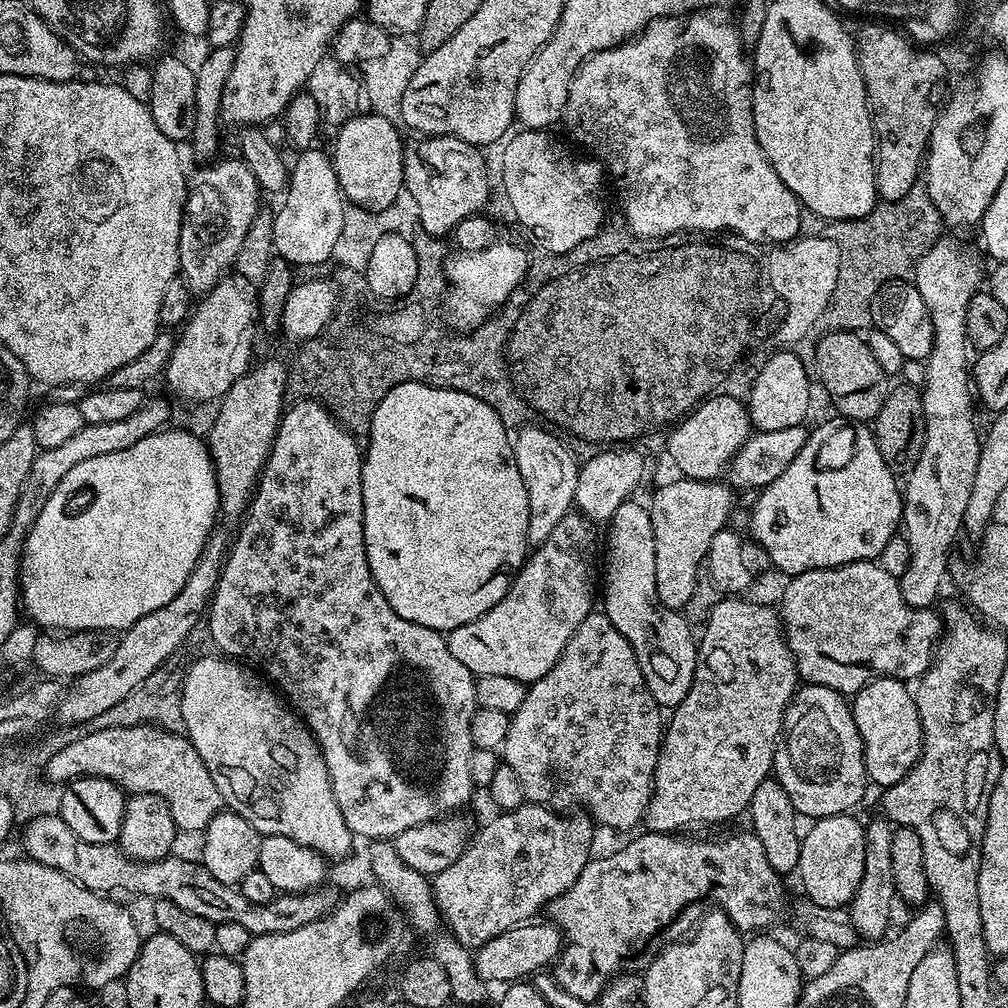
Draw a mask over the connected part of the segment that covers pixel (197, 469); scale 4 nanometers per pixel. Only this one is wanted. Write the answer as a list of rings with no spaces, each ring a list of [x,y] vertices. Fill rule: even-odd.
[[[161,430],[154,432],[152,435],[142,438],[138,442],[134,442],[134,446],[126,446],[126,450],[118,450],[114,454],[102,454],[94,458],[86,458],[86,462],[78,462],[78,466],[74,466],[74,470],[70,470],[70,474],[66,474],[66,478],[62,478],[62,482],[58,482],[58,486],[48,496],[47,502],[42,506],[42,512],[38,514],[38,518],[34,522],[31,532],[28,533],[24,540],[24,550],[20,554],[20,599],[22,601],[23,611],[29,616],[34,623],[40,627],[40,630],[63,630],[69,632],[114,632],[123,633],[124,629],[134,626],[138,622],[138,618],[146,618],[146,614],[150,614],[154,610],[158,610],[162,606],[166,606],[166,602],[170,602],[170,598],[174,598],[174,594],[178,594],[178,590],[182,590],[182,586],[186,586],[186,582],[190,578],[190,574],[194,570],[194,566],[200,560],[202,550],[206,546],[209,536],[212,535],[217,527],[216,520],[220,516],[220,491],[216,485],[216,471],[212,465],[212,456],[208,452],[207,443],[201,437],[195,436],[191,430],[184,432],[168,432],[169,430]],[[89,488],[92,491],[92,501],[85,506],[81,512],[67,512],[68,503],[71,502],[72,496],[76,496],[79,492],[84,492]]]

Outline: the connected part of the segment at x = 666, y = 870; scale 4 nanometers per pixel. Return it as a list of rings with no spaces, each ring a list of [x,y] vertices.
[[[647,830],[641,831],[641,833],[641,836],[634,837],[629,844],[622,845],[617,852],[612,852],[609,856],[597,855],[589,860],[588,865],[582,870],[582,874],[578,874],[578,880],[564,894],[554,898],[546,909],[547,919],[559,929],[564,939],[562,951],[554,961],[555,980],[558,982],[558,986],[562,986],[562,990],[566,990],[566,994],[571,994],[573,998],[582,998],[582,1002],[586,1002],[589,1006],[595,1005],[599,1001],[602,990],[611,977],[617,974],[639,973],[651,964],[652,959],[660,953],[660,949],[665,947],[669,941],[679,941],[685,934],[691,933],[694,928],[692,907],[695,904],[700,904],[703,900],[713,900],[714,903],[712,904],[717,909],[723,909],[733,926],[744,934],[760,934],[771,929],[768,927],[779,922],[780,911],[784,908],[784,884],[780,881],[783,880],[781,873],[773,870],[770,862],[766,862],[766,852],[762,850],[762,842],[758,842],[758,838],[751,830],[736,832],[733,836],[720,836],[717,840],[687,840],[684,837],[687,835],[684,834],[649,832]]]

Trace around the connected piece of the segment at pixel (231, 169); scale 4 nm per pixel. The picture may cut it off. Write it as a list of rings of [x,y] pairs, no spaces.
[[[239,158],[219,160],[205,163],[208,165],[198,169],[193,176],[191,173],[186,184],[184,217],[180,227],[179,275],[196,298],[225,279],[227,272],[224,271],[235,265],[242,238],[246,238],[254,218],[262,211],[262,189],[250,166]]]

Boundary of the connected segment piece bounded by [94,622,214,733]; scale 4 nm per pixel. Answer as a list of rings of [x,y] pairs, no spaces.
[[[201,622],[186,634],[186,642],[176,652],[175,656],[168,659],[167,664],[162,665],[150,678],[138,682],[122,702],[110,706],[104,714],[98,714],[94,724],[96,728],[122,728],[126,726],[138,726],[139,724],[154,724],[158,728],[164,728],[168,732],[184,732],[184,719],[182,718],[182,690],[184,689],[184,674],[189,664],[207,656],[213,651],[212,635],[207,623]]]

